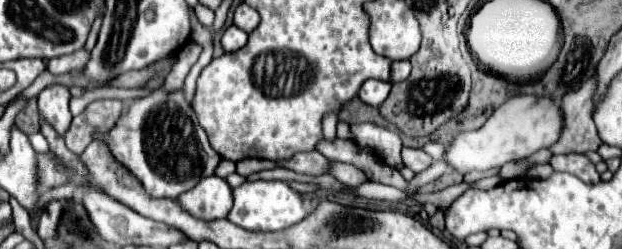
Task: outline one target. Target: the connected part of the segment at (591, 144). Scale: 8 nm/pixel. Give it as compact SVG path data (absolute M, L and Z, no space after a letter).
M597 74L585 80L577 90L569 92L561 100L561 110L565 114L565 128L561 138L549 148L553 154L587 152L597 150L601 138L593 124L593 86L597 84Z

